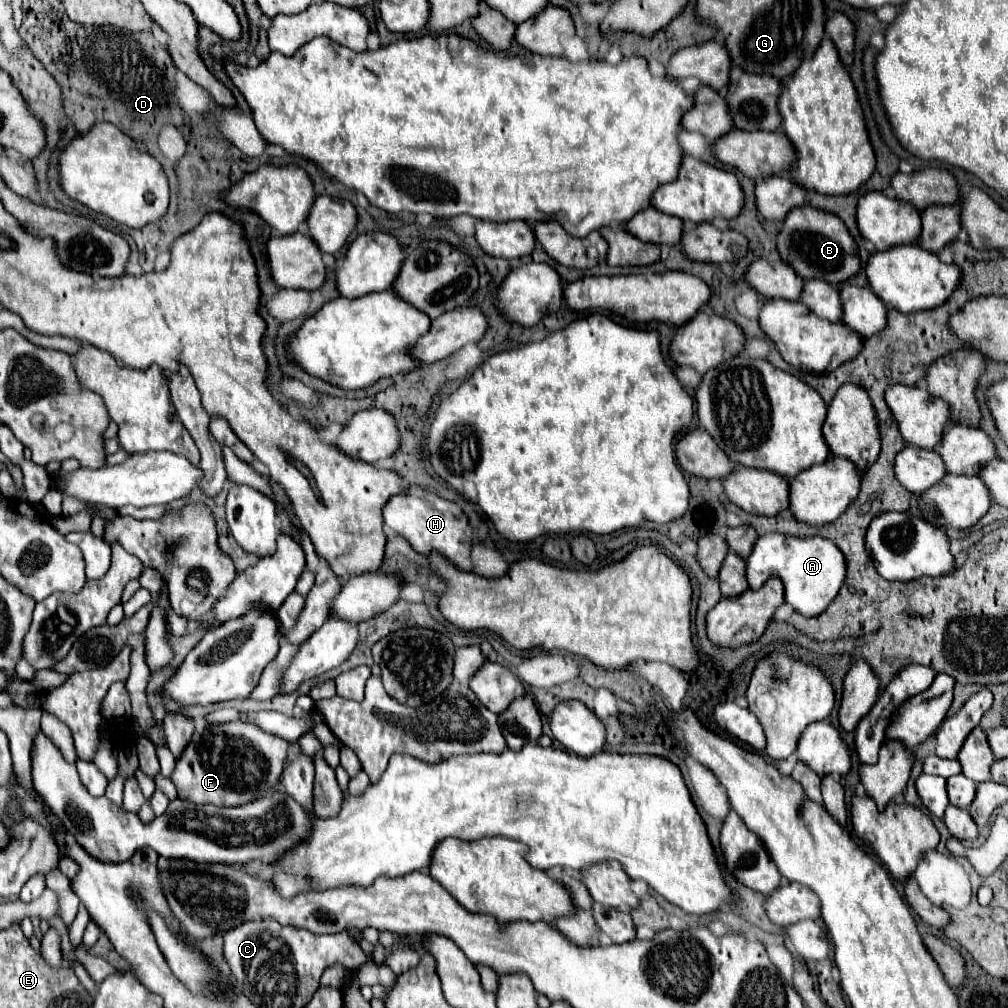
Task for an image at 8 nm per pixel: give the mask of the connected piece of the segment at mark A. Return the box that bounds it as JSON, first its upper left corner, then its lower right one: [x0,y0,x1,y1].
[746,533,844,617]

